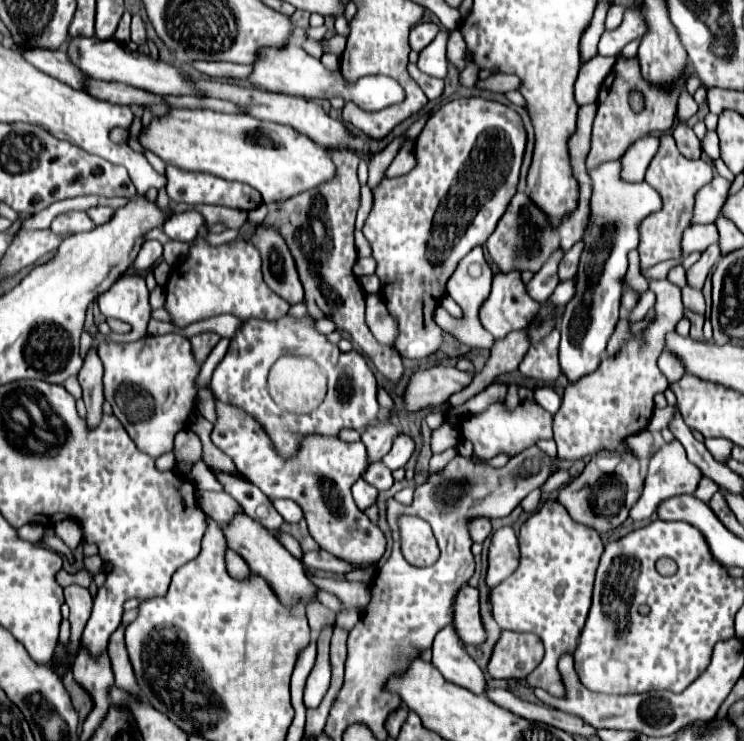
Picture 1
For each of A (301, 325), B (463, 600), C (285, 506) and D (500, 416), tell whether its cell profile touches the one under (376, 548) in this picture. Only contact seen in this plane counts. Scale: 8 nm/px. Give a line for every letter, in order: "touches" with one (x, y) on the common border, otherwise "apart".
A: touches (266, 429)
B: apart
C: touches (294, 502)
D: apart

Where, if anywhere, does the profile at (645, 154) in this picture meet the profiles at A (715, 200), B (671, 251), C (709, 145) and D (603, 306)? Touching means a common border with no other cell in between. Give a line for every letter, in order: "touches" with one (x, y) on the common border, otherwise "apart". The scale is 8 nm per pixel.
A: apart
B: touches (652, 157)
C: apart
D: touches (622, 178)

